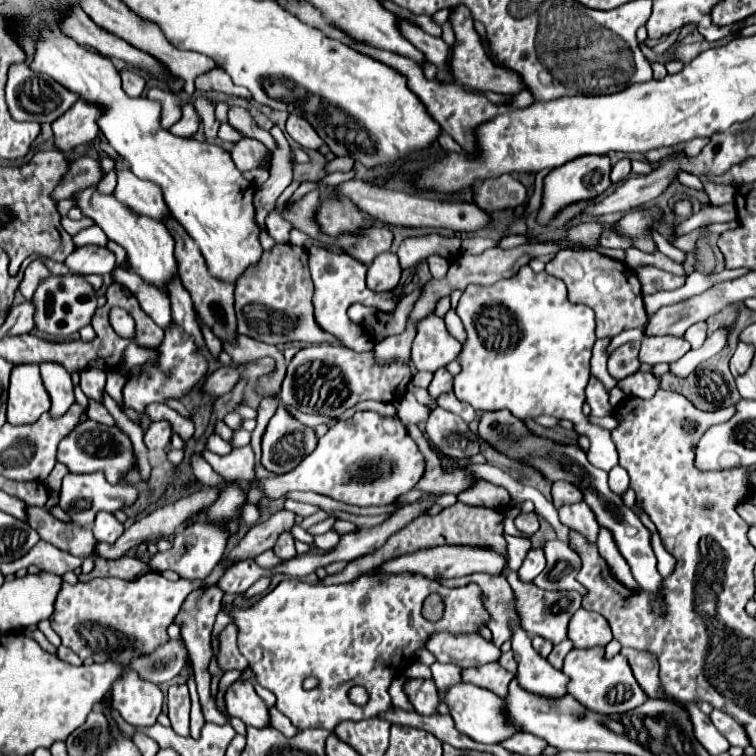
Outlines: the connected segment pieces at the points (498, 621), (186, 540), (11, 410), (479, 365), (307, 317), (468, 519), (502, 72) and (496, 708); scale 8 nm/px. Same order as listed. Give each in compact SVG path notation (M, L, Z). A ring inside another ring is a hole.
M472 573L464 577L441 579L438 583L445 587L478 583L482 593L486 593L486 609L490 609L488 629L494 635L494 645L502 645L504 641L512 639L512 623L520 625L520 615L516 611L516 595L504 575Z
M204 521L186 525L182 531L176 533L170 551L154 555L154 559L150 561L150 570L176 571L182 579L204 579L210 575L214 565L222 559L222 553L226 549L226 541L228 541L226 533L222 533L222 529L214 529L214 525L206 525Z
M14 365L8 387L8 423L36 423L50 409L50 397L44 389L38 365Z
M528 265L520 267L516 275L496 281L492 287L468 285L458 303L458 315L466 329L466 341L458 353L460 373L454 377L454 393L458 399L470 403L476 411L508 409L520 419L534 419L540 415L554 415L558 419L570 419L576 425L576 433L590 437L588 461L604 471L610 471L618 463L618 453L610 439L610 433L602 427L586 423L582 413L584 389L590 377L590 357L594 337L594 311L588 305L574 305L566 297L566 285L548 275L546 271L534 273Z
M276 243L270 251L264 251L258 269L236 283L234 295L240 335L248 335L268 345L284 345L292 341L338 345L340 341L332 333L326 333L314 319L313 293L314 283L308 271L308 251L300 251L290 243Z
M454 503L452 507L442 509L438 515L420 515L420 517L416 517L414 521L410 521L408 525L398 529L394 535L390 535L380 549L350 561L344 571L340 571L336 575L326 575L318 583L322 583L322 585L346 583L346 581L352 581L354 577L358 577L358 573L366 573L368 569L376 569L378 565L386 563L394 557L414 553L414 551L420 551L420 549L426 549L426 547L446 545L446 543L448 545L452 545L452 543L458 543L458 545L464 545L464 543L468 543L468 545L494 545L494 549L502 549L502 553L506 555L506 541L502 537L502 531L504 531L502 511L484 509L484 507L470 507L470 505L464 505L464 503Z
M454 9L450 13L450 19L454 35L456 35L456 45L454 45L454 61L450 61L450 73L454 73L454 77L458 77L458 81L462 81L462 85L470 85L470 89L482 89L482 91L494 91L494 93L502 93L502 95L516 95L524 89L524 79L520 73L508 69L508 67L500 67L496 65L488 53L486 47L480 39L480 35L474 29L472 17L468 9Z
M458 683L448 689L448 693L442 693L442 699L450 705L450 715L458 727L460 733L466 733L478 743L502 743L504 739L520 733L522 729L514 725L506 713L506 701L498 697L496 693L490 693L488 689L482 689L472 683Z

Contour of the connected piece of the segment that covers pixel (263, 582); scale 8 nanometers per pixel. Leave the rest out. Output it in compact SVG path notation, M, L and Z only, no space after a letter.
M260 577L250 589L246 589L246 591L242 593L242 597L244 597L244 599L252 599L252 597L256 597L256 595L262 595L268 587L270 587L270 577Z

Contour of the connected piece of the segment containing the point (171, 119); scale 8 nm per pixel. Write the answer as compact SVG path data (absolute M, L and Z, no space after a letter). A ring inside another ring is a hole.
M154 87L148 91L148 99L150 101L158 101L162 107L160 113L160 125L164 129L170 129L176 121L180 121L182 111L180 111L180 101L172 91L164 91L162 87Z

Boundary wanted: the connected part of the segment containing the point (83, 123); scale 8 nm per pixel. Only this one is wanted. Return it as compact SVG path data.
M80 99L72 109L68 109L62 117L58 117L52 123L58 149L68 153L76 145L90 143L98 135L100 115L102 115L102 107Z

